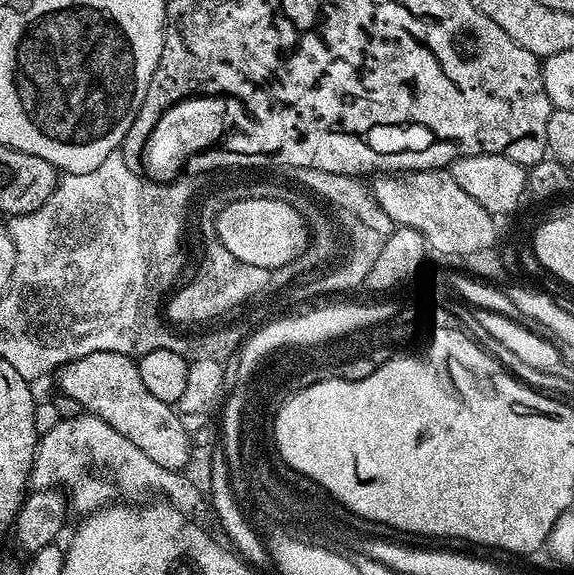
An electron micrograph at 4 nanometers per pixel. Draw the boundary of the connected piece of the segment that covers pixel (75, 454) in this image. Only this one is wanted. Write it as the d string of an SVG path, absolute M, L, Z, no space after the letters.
M88 413L81 414L74 419L61 419L51 433L40 436L37 444L37 451L33 455L33 469L31 472L31 483L34 488L60 488L67 492L68 506L75 512L92 513L100 511L102 507L107 507L121 501L137 501L140 495L145 495L148 491L162 491L164 498L178 507L183 513L190 513L201 503L201 495L197 492L197 487L189 479L184 479L184 474L176 471L169 471L161 465L151 461L138 445L113 429L105 420L99 416Z

